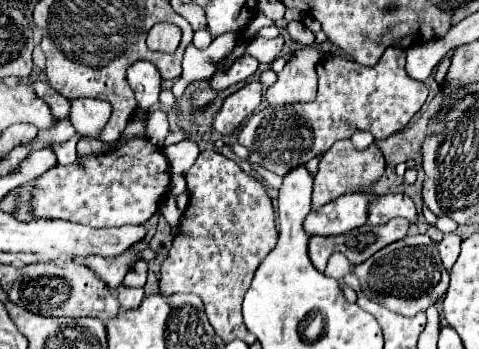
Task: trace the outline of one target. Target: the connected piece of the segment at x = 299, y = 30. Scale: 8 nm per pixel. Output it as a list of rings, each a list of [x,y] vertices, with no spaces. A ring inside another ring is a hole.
[[[292,21],[292,23],[288,23],[288,33],[290,33],[290,37],[294,39],[294,41],[298,41],[300,45],[312,45],[314,43],[314,33],[304,25],[304,23],[300,23],[300,21]]]

